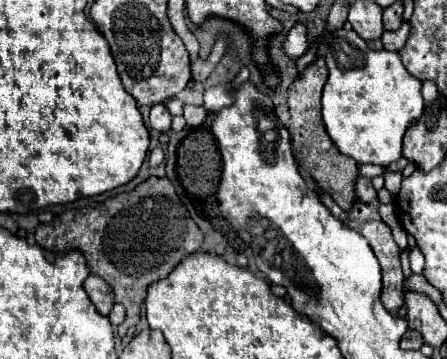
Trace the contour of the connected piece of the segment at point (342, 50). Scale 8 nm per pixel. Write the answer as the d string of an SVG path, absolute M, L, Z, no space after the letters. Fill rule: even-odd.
M335 31L325 35L317 57L323 57L329 67L329 79L322 97L322 119L331 141L359 165L373 163L387 167L401 157L403 135L407 127L423 115L421 81L415 79L401 63L399 53L371 51L355 31Z

